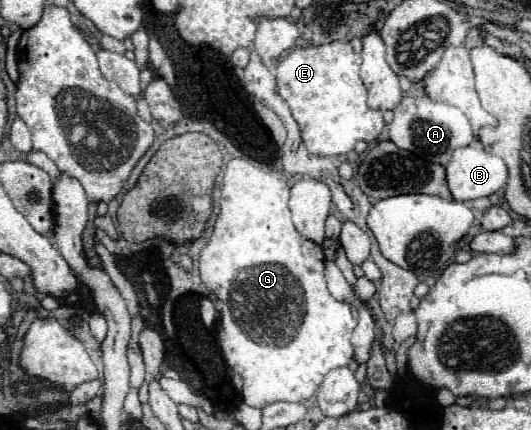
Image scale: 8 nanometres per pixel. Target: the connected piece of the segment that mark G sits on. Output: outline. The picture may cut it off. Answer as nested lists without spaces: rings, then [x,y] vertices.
[[[246,156],[232,159],[226,165],[222,197],[220,202],[217,200],[220,215],[210,241],[200,253],[202,283],[222,303],[218,345],[226,365],[244,379],[242,401],[258,409],[276,401],[304,403],[312,399],[330,369],[352,361],[350,335],[358,323],[350,305],[336,301],[326,289],[324,249],[302,237],[290,219],[290,185],[280,175],[268,173],[266,162],[261,162],[265,165],[262,171],[260,162]]]

